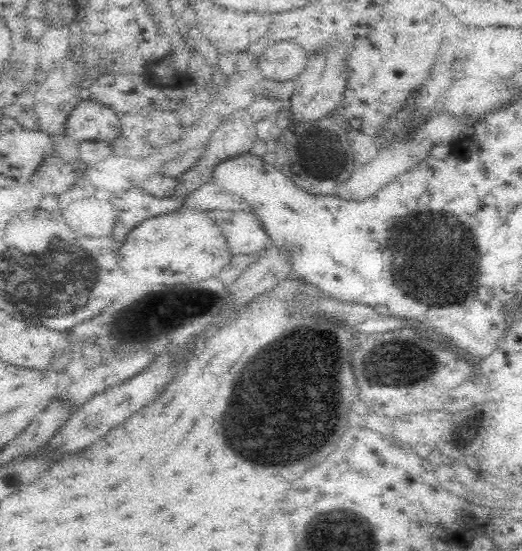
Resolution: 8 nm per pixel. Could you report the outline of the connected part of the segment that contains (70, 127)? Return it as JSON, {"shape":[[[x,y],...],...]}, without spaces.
{"shape":[[[84,95],[64,122],[66,146],[98,140],[110,144],[118,136],[121,127],[112,109]]]}

